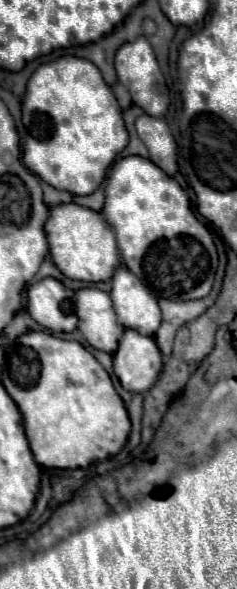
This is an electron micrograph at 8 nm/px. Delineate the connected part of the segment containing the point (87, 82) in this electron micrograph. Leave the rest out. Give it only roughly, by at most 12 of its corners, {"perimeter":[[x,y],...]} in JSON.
{"perimeter":[[63,55],[23,95],[23,163],[91,195],[129,141],[111,87]]}

